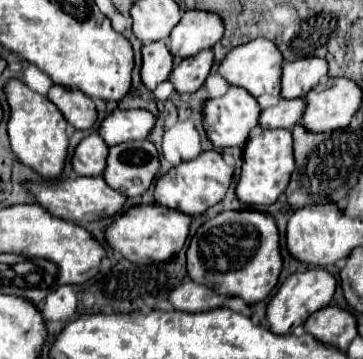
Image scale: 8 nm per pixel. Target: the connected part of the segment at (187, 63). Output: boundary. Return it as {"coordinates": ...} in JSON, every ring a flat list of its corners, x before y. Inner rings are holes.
{"coordinates":[[205,50,205,52,199,52,197,56,191,56,189,60,181,60,169,80,173,82,175,90,181,94,181,92,195,92,203,86,209,70,213,66,213,52,211,50]]}

